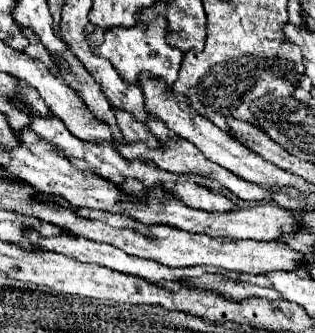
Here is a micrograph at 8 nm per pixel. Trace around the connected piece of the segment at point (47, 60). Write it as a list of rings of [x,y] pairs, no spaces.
[[[23,30],[23,34],[27,36],[27,40],[29,40],[29,46],[25,48],[25,54],[27,56],[33,56],[33,58],[39,58],[45,66],[55,75],[59,75],[59,70],[53,62],[53,58],[49,56],[49,52],[45,50],[45,46],[41,46],[41,42],[39,42],[39,38],[35,36],[35,34],[29,34],[27,30]]]

